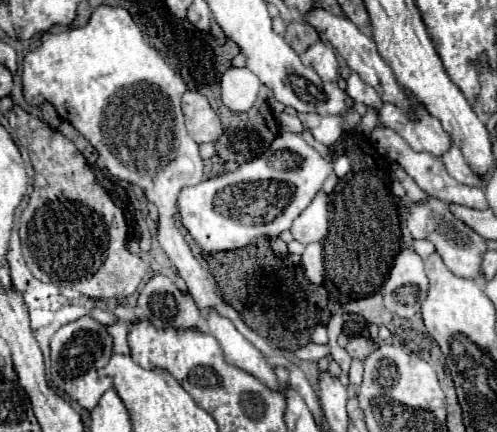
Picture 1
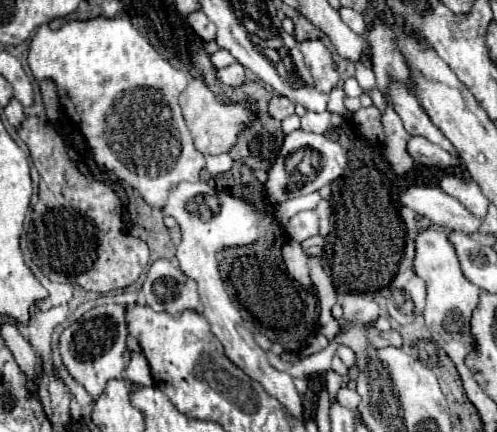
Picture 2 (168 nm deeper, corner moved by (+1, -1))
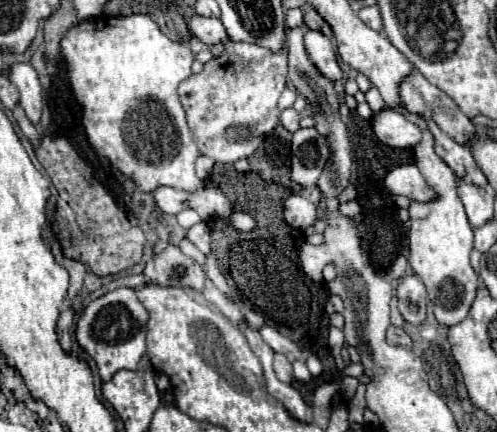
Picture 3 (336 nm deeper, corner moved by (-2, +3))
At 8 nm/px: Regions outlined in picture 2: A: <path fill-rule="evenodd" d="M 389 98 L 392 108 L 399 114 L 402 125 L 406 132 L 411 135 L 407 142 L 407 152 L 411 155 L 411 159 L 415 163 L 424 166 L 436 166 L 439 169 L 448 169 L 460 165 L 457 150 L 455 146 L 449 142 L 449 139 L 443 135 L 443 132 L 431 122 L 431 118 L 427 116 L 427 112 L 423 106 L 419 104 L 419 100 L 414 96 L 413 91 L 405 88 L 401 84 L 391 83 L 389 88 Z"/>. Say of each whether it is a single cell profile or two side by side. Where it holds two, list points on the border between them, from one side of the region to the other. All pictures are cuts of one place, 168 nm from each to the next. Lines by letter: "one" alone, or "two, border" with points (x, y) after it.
A: two, border (411, 135), (423, 135), (443, 149), (457, 155)

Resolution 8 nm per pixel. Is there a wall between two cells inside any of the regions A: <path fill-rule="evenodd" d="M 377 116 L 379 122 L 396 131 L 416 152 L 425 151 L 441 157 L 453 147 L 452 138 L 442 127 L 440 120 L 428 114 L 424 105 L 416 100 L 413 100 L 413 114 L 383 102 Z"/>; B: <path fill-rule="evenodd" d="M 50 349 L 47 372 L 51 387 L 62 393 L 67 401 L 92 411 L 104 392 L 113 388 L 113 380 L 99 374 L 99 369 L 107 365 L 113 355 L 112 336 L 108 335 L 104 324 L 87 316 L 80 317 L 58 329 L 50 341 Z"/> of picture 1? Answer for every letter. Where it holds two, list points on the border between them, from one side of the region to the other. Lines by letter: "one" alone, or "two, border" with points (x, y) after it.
A: one
B: one

